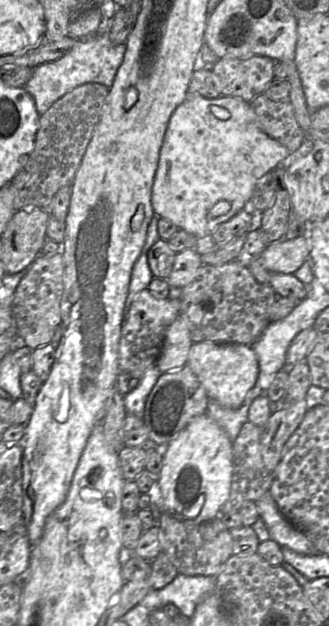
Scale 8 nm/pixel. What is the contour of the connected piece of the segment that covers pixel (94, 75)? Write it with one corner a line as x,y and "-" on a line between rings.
103,17
100,31
88,38
76,40
73,48
60,59
43,63
33,70
24,88
32,96
37,112
44,114
53,103
66,93
86,83
99,83
110,88
123,61
126,44
115,44
109,37
109,22

